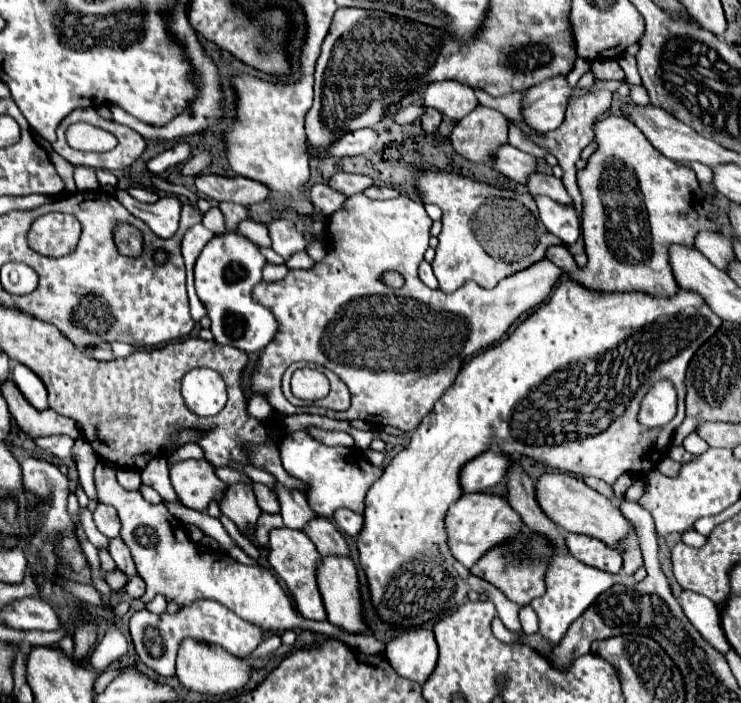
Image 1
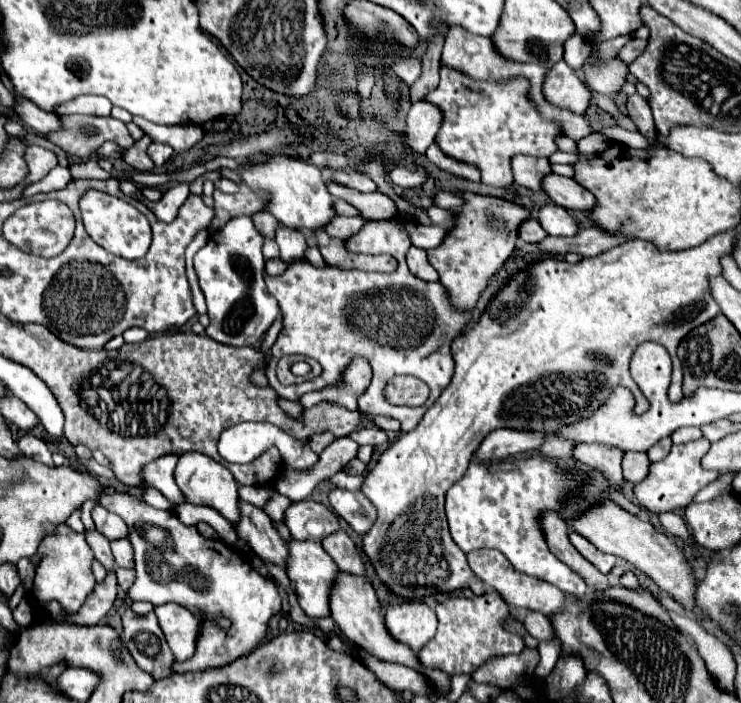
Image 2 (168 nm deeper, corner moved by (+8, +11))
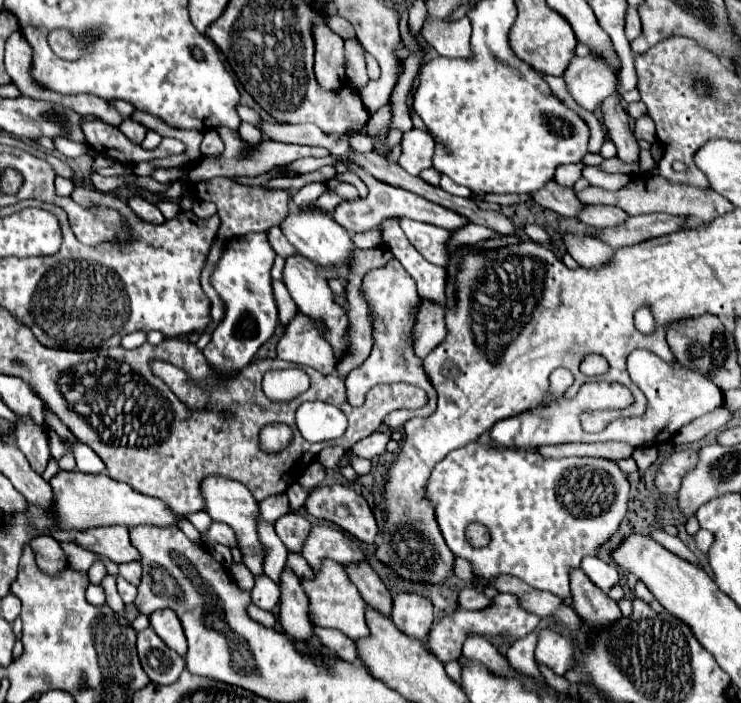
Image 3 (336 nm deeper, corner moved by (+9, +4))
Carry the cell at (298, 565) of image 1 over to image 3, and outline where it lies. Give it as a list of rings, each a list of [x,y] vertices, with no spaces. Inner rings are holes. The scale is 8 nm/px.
[[[325,560],[325,564],[321,564],[321,568],[315,572],[315,576],[309,580],[301,580],[301,584],[305,588],[305,594],[309,596],[309,618],[313,620],[313,624],[341,630],[345,636],[349,636],[353,640],[369,634],[365,616],[363,616],[367,604],[363,598],[359,598],[355,584],[347,578],[347,572],[343,570],[341,564],[337,564],[333,560]]]

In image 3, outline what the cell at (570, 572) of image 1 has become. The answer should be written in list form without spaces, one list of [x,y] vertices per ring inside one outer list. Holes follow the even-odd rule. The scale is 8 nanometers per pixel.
[[[471,442],[449,452],[435,466],[427,494],[433,498],[447,546],[455,556],[473,562],[479,576],[511,574],[533,588],[567,598],[569,570],[577,568],[583,556],[595,556],[597,546],[619,528],[627,512],[629,482],[609,460],[551,460],[531,450],[499,450]],[[473,522],[489,528],[491,542],[483,548],[471,546],[465,538],[465,530]]]

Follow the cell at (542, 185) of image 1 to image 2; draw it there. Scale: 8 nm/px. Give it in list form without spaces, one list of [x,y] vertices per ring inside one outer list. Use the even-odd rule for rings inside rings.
[[[556,173],[546,177],[546,193],[556,205],[564,209],[592,211],[596,207],[596,197],[588,189],[584,189],[574,179],[560,177]]]

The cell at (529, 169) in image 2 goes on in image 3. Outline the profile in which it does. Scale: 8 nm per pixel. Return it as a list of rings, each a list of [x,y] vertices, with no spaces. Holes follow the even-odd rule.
[[[553,180],[553,184],[545,184],[545,188],[541,188],[541,192],[531,192],[531,198],[539,206],[549,208],[549,210],[553,210],[561,216],[569,216],[569,218],[575,218],[583,206],[571,188],[565,188],[565,186],[557,184],[555,180]]]

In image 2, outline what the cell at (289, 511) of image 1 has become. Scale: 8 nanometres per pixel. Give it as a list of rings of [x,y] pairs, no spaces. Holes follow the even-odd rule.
[[[316,501],[292,503],[286,511],[286,525],[298,541],[322,541],[328,535],[340,531],[338,517]]]

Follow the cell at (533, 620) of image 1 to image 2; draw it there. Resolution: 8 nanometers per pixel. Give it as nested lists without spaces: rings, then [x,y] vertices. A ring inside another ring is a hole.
[[[526,611],[526,615],[524,615],[524,627],[538,641],[554,639],[552,625],[550,625],[550,621],[546,621],[546,617],[542,617],[542,613],[530,613],[530,611]]]

